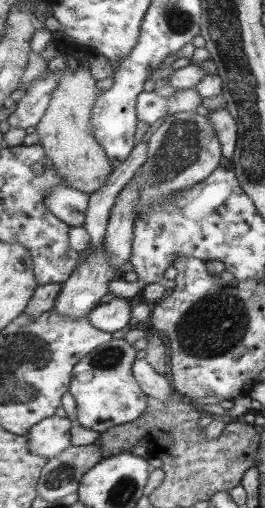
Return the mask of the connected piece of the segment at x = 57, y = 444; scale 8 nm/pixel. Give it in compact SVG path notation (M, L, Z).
M53 416L41 420L41 423L35 425L28 434L33 452L45 458L55 458L57 454L61 454L61 451L71 446L73 440L71 428L73 422L66 417Z

